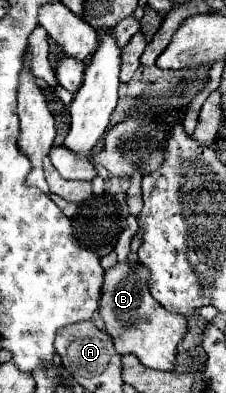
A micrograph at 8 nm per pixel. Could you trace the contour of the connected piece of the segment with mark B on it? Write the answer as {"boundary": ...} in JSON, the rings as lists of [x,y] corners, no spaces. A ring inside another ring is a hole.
{"boundary":[[[140,262],[136,266],[116,264],[104,274],[104,288],[100,298],[100,316],[106,332],[112,336],[120,354],[136,354],[138,360],[156,370],[174,370],[178,358],[178,342],[188,332],[188,322],[180,314],[166,312],[148,290],[148,270]]]}

